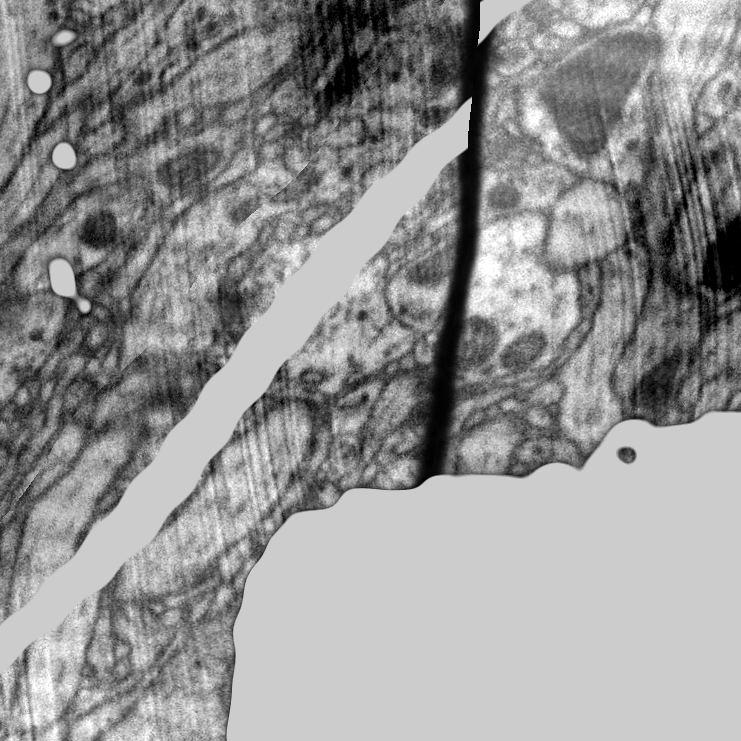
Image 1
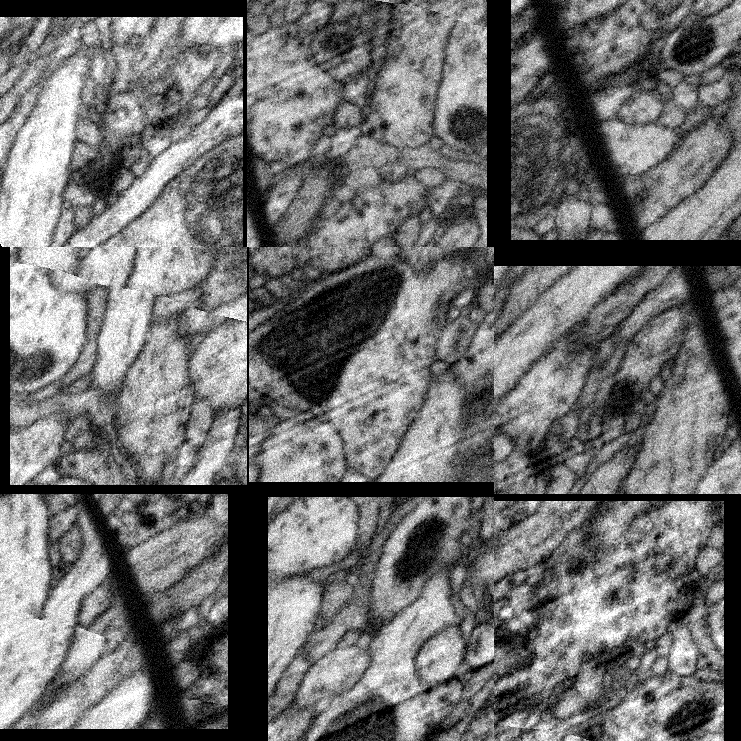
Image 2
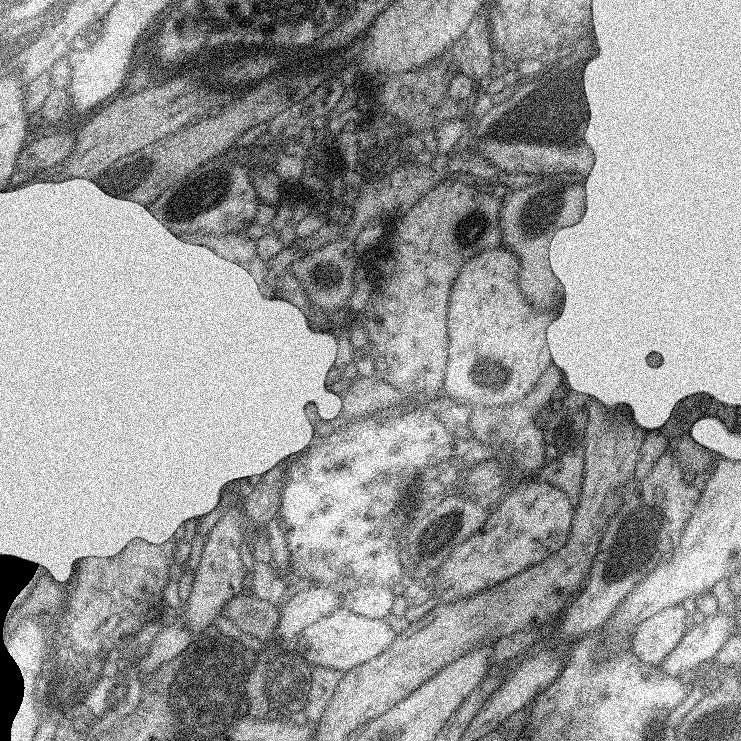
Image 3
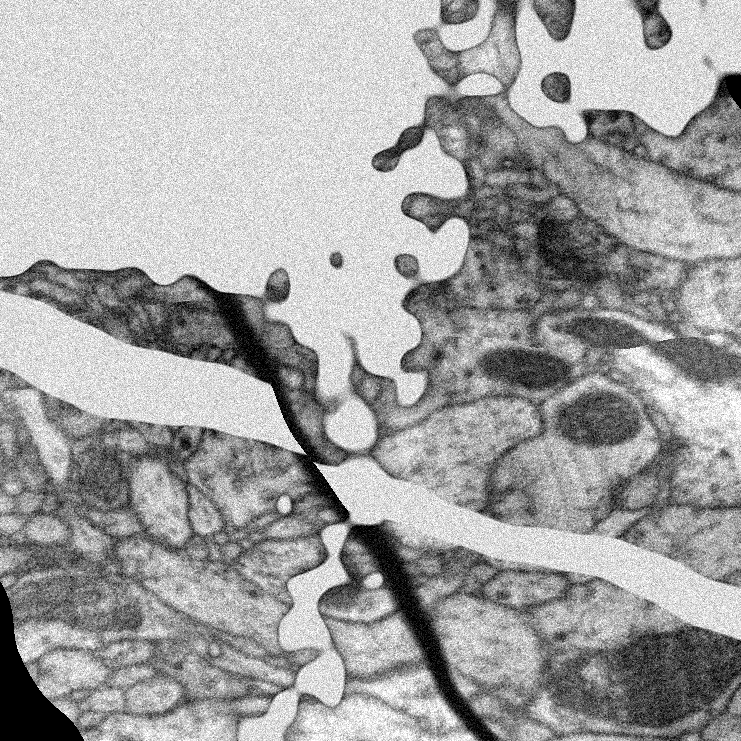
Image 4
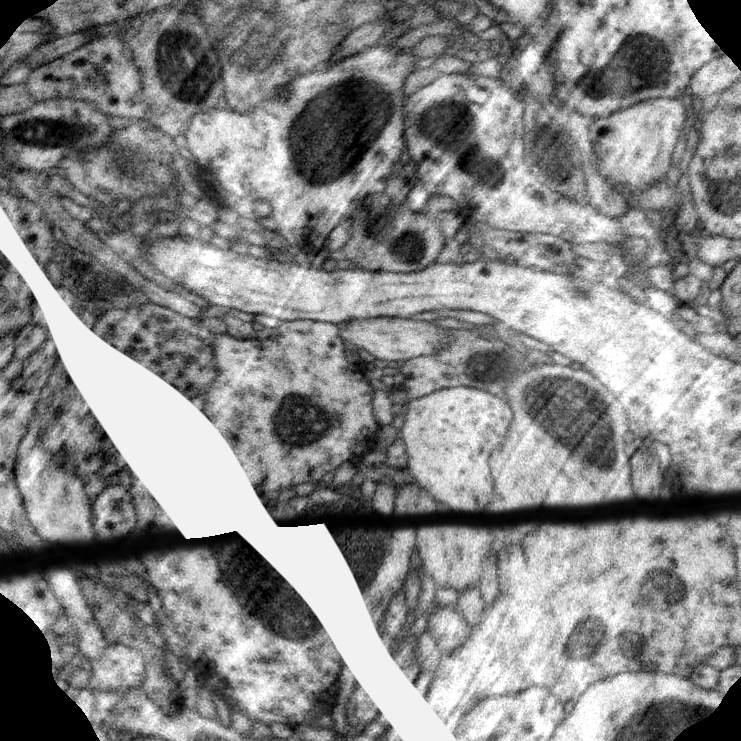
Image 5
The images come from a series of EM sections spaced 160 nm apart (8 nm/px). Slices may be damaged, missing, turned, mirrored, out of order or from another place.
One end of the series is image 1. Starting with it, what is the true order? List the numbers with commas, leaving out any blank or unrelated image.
1, 2, 3, 4, 5

